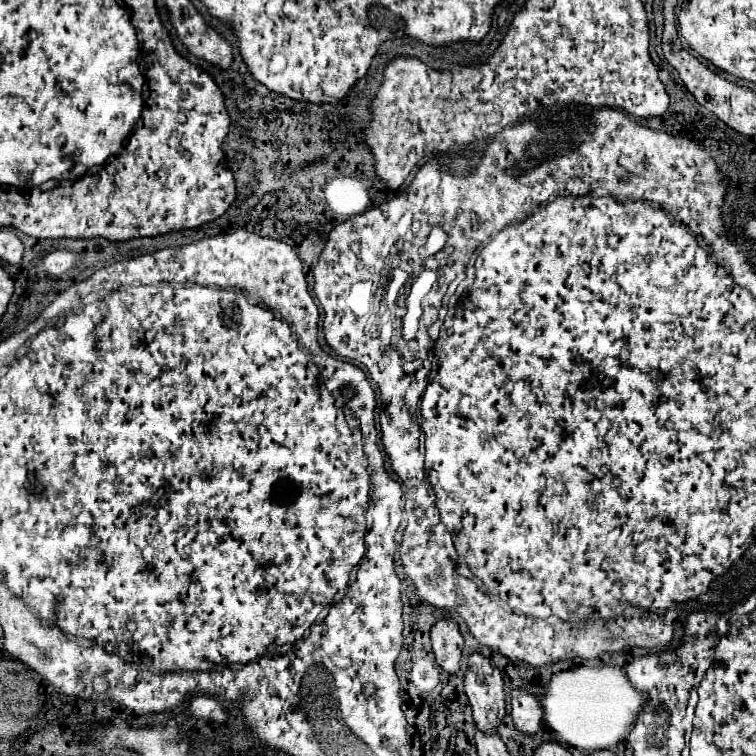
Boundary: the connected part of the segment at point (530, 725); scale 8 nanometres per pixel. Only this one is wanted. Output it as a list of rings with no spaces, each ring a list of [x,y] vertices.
[[[515,689],[511,693],[511,705],[513,705],[511,717],[517,731],[521,731],[523,735],[535,735],[543,719],[543,709],[539,705],[539,699],[523,689]]]

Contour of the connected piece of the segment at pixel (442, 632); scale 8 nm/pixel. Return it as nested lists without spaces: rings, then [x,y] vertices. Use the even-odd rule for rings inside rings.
[[[441,619],[431,627],[431,643],[433,653],[437,657],[437,665],[447,673],[457,673],[461,669],[461,651],[463,637],[459,633],[457,623],[449,619]]]

